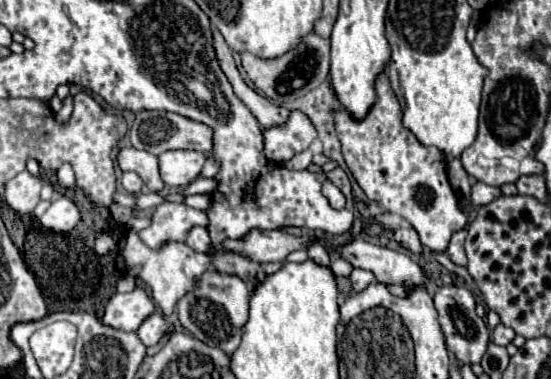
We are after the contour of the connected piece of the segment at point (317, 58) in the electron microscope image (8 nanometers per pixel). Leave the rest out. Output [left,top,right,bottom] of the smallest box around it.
[242,33,330,103]

